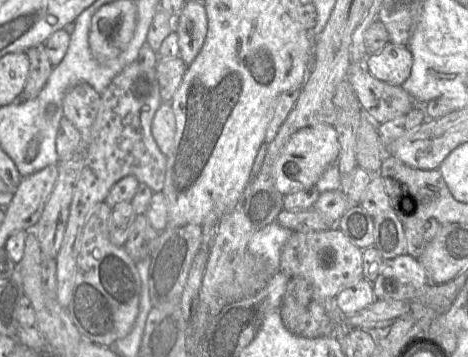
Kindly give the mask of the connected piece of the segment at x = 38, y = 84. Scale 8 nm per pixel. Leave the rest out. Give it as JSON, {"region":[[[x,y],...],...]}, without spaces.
{"region":[[[43,43],[36,44],[24,52],[29,59],[29,72],[22,97],[25,100],[33,100],[46,84],[54,66],[49,60]]]}

